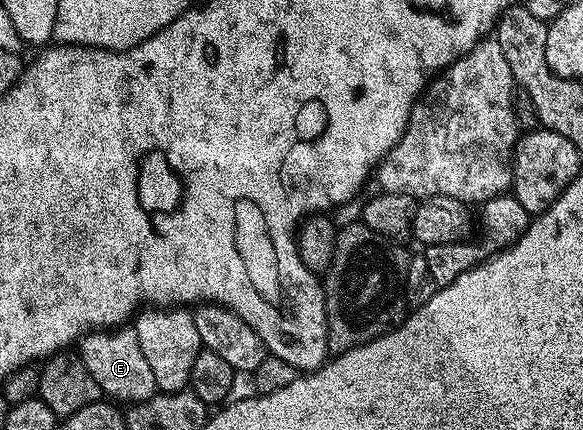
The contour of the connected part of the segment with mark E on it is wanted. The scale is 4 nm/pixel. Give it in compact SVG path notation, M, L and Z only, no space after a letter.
M120 326L115 330L93 330L87 333L79 341L78 355L105 397L140 404L158 391L154 374L142 355L142 346L138 346L138 338L131 327Z

